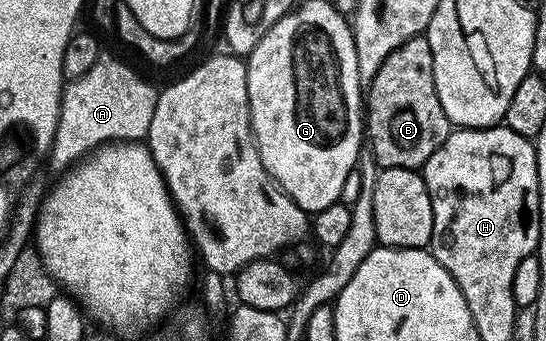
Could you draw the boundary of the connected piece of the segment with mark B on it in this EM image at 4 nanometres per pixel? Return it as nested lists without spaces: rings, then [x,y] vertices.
[[[425,35],[414,36],[399,46],[394,53],[388,54],[386,61],[376,71],[376,76],[364,92],[364,136],[368,149],[374,155],[379,169],[412,168],[421,169],[428,158],[447,140],[451,134],[450,119],[436,98],[436,82],[432,74],[432,50]]]

